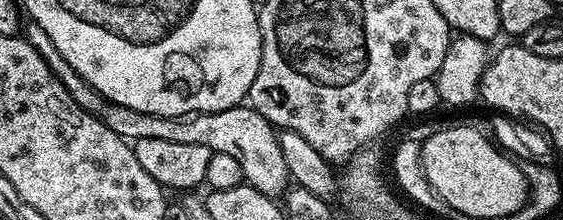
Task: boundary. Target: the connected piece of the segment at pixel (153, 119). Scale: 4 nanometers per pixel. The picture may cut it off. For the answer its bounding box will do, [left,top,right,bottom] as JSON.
[23,22,291,197]

